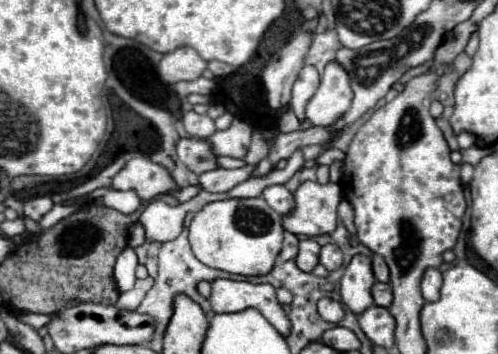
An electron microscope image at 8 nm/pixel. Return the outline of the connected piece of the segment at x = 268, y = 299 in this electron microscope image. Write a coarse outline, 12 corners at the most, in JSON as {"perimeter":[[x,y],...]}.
{"perimeter":[[212,282],[216,314],[256,308],[284,338],[292,324],[274,286]]}

